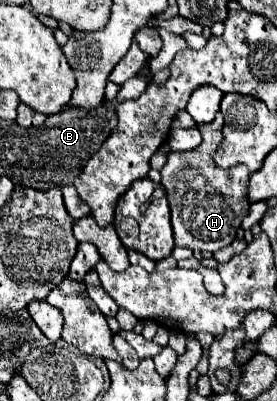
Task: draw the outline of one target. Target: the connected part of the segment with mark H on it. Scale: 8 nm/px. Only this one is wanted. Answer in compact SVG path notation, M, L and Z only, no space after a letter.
M216 114L214 122L198 124L202 130L202 144L188 152L170 152L168 162L160 170L162 186L172 210L172 228L176 246L190 250L216 252L234 242L242 218L248 214L250 202L246 198L250 170L224 170L214 164L214 154L222 142L222 114Z

